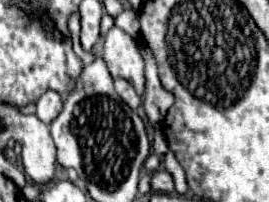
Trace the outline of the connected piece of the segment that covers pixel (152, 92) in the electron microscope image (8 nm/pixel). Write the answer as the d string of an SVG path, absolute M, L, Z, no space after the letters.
M142 46L142 56L145 61L145 78L147 78L147 92L145 92L145 98L143 98L143 106L145 106L145 112L149 116L149 122L157 128L163 122L163 118L165 118L165 114L171 108L175 98L159 82L157 63L147 46Z

